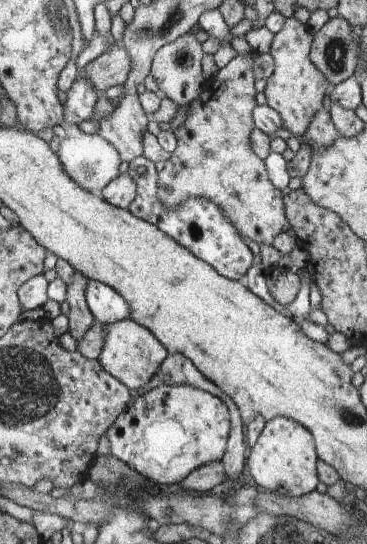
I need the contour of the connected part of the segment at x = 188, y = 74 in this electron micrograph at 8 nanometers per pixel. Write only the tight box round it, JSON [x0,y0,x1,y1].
[150,32,204,106]

